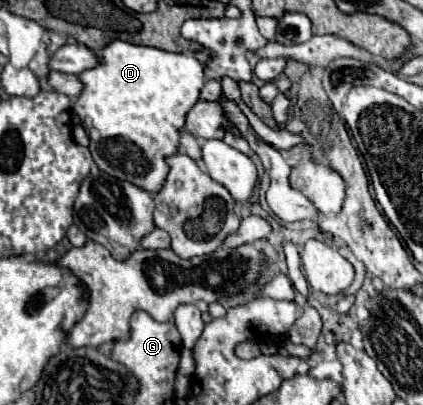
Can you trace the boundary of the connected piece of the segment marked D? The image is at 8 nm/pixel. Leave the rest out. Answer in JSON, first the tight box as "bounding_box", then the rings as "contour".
{"bounding_box":[72,39,204,193],"contour":[[[120,39],[96,51],[96,57],[100,63],[78,75],[84,89],[76,97],[72,113],[90,135],[90,153],[104,173],[156,193],[168,175],[164,159],[176,153],[186,111],[200,97],[204,67],[190,53],[172,53]]]}

